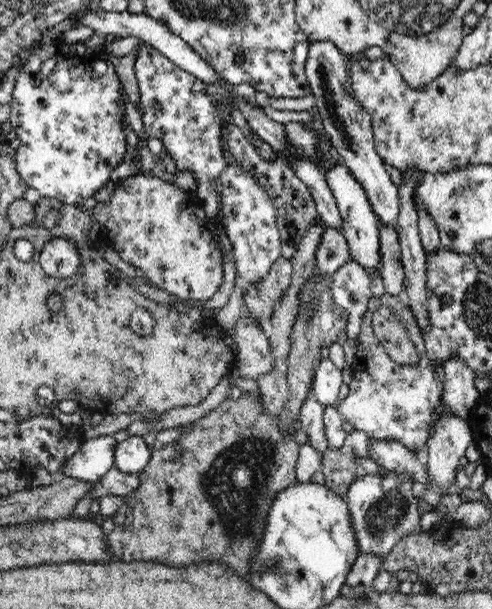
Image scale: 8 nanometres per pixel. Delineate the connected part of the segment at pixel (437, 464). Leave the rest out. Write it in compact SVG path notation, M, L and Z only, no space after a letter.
M442 414L438 416L438 420L434 422L431 437L427 440L425 448L425 457L427 459L428 482L426 485L418 487L418 511L420 516L428 511L436 510L440 505L440 501L445 496L450 496L455 489L456 469L459 468L458 462L464 457L468 444L473 440L473 434L469 425L462 418L458 418L454 414Z

